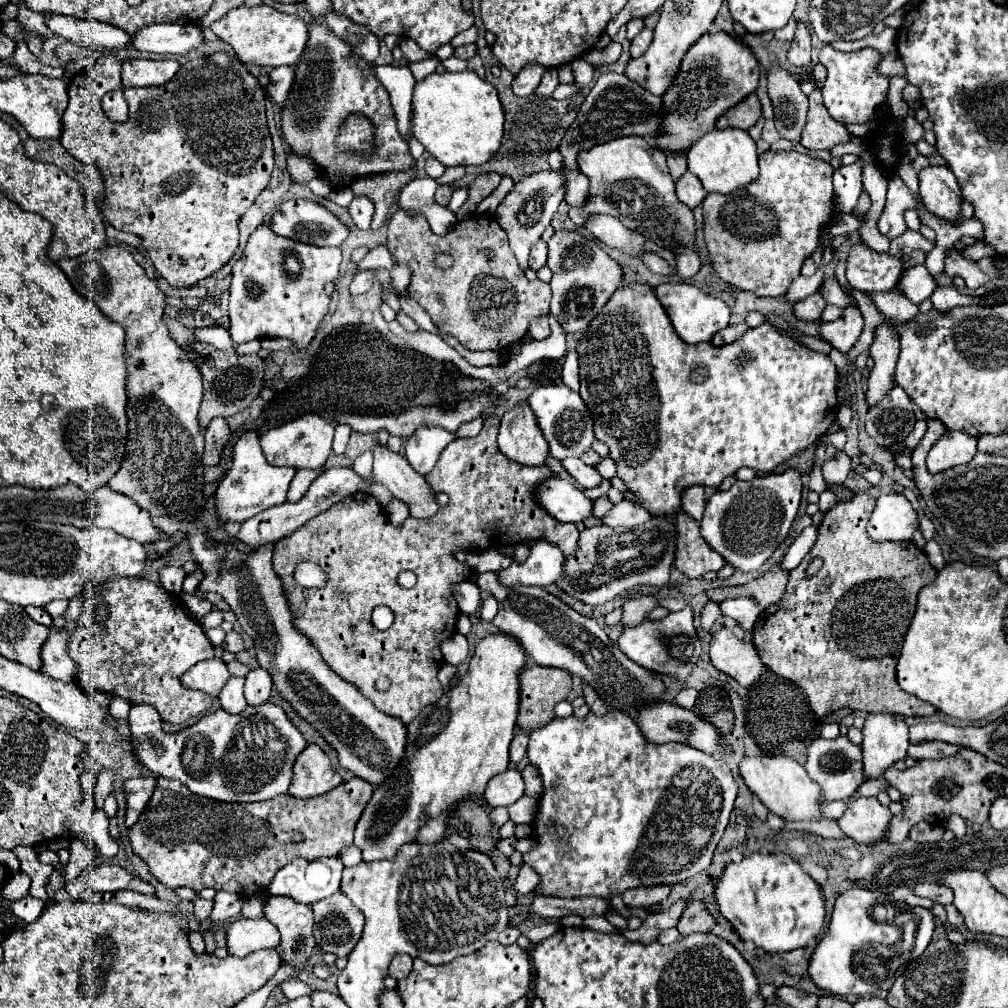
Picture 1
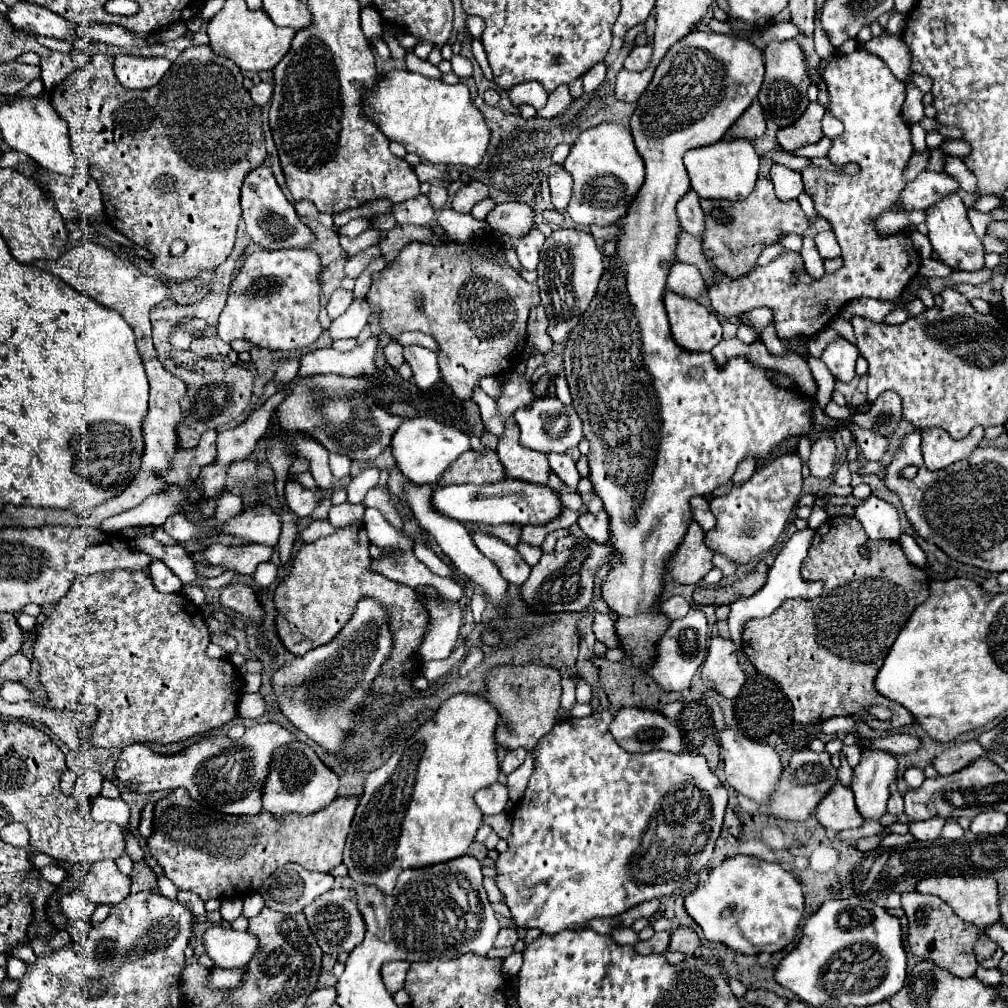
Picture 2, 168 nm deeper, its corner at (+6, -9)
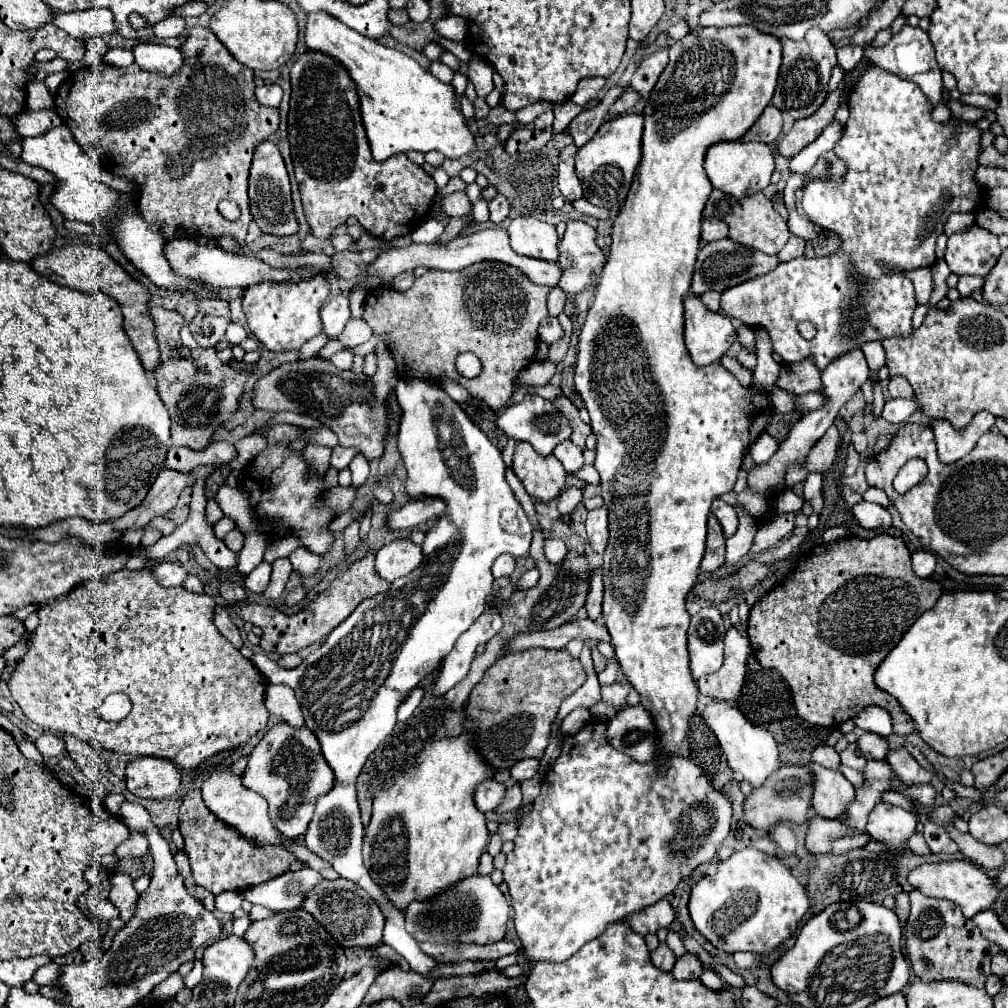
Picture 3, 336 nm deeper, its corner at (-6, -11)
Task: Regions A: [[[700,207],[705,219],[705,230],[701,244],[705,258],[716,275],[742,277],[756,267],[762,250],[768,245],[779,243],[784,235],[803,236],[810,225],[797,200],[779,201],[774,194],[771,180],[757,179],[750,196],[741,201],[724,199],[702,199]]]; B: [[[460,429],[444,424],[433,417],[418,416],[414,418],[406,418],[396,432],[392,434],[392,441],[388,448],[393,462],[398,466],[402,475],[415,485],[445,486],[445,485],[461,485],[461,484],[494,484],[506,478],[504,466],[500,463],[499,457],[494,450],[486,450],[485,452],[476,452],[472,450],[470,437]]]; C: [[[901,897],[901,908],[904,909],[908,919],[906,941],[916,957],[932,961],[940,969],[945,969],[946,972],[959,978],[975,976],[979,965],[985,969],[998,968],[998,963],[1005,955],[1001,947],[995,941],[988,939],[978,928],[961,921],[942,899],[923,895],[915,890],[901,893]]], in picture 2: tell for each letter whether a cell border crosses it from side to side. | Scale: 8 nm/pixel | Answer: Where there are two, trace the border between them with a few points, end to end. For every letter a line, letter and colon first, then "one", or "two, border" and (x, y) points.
A: one
B: two, border (471, 450), (464, 452), (443, 473), (436, 483), (437, 485)
C: two, border (981, 932), (973, 948), (975, 958), (979, 964)

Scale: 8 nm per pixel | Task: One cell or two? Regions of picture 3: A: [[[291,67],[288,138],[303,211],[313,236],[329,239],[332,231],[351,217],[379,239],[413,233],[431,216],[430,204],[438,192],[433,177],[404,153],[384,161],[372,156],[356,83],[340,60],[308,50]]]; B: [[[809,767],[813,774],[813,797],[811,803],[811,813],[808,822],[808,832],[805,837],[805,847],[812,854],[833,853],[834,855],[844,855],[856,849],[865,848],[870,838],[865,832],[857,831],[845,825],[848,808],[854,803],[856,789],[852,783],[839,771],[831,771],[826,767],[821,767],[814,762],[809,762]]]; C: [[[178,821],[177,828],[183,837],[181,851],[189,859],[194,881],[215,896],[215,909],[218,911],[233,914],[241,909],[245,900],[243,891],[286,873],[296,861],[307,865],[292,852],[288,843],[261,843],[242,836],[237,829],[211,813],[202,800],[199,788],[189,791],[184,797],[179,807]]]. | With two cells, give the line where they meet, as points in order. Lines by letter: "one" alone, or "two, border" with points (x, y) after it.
A: one
B: two, border (812, 815), (828, 819), (837, 818), (843, 821)
C: two, border (242, 892), (239, 890), (225, 890), (215, 896)

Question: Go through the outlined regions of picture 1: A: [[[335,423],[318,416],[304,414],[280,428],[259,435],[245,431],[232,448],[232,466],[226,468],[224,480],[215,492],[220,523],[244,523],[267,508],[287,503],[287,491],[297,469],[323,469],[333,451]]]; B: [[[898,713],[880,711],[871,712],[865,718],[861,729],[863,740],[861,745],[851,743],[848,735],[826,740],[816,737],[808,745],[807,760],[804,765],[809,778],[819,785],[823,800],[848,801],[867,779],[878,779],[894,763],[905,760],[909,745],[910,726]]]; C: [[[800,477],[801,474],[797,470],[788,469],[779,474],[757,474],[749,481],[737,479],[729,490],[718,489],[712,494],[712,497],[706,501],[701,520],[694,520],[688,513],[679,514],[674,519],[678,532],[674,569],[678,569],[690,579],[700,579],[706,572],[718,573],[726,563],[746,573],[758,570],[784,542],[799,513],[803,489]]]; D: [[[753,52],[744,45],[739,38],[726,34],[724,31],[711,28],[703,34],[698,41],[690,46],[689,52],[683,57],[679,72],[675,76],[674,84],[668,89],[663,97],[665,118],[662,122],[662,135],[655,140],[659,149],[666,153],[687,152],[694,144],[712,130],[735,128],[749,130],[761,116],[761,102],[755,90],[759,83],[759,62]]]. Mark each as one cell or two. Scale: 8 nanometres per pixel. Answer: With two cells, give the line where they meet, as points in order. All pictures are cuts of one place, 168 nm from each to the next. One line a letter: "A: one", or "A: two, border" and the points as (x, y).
A: two, border (261, 435), (261, 449), (271, 463), (279, 466), (291, 466), (296, 469)
B: two, border (861, 744), (862, 773), (867, 778)
C: two, border (699, 521), (699, 533), (726, 562)
D: two, border (754, 92), (752, 91), (727, 109), (714, 122), (715, 128)

